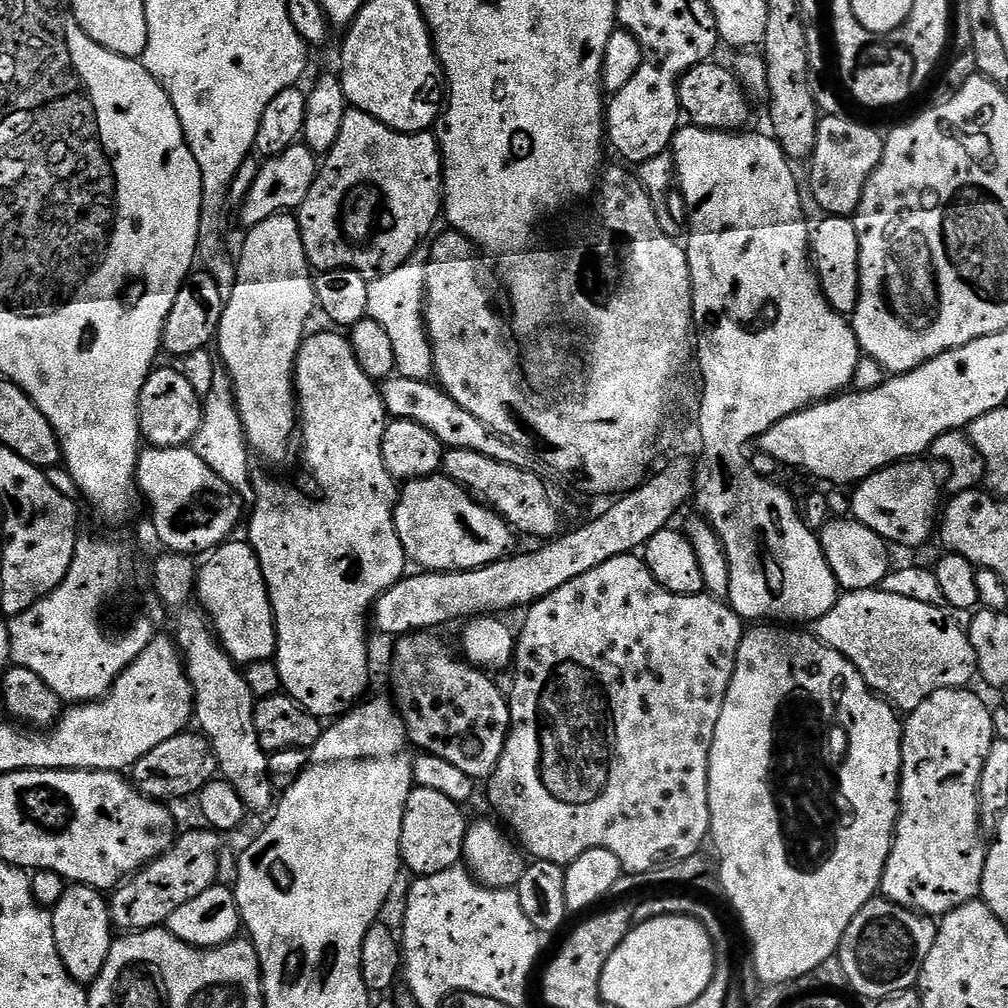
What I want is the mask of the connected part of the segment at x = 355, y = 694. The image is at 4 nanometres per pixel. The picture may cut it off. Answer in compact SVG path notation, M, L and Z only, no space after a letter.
M316 332L305 339L300 347L300 353L296 359L296 394L298 397L298 412L302 417L302 436L304 432L304 460L308 468L316 472L316 484L320 487L321 500L311 500L300 488L292 484L283 484L280 480L260 480L256 484L256 501L252 504L252 521L248 524L247 539L252 549L258 554L258 562L262 566L262 574L266 582L268 597L272 603L272 617L276 619L276 655L274 663L280 675L280 687L292 700L296 700L308 711L311 716L325 718L339 718L352 711L356 707L360 696L368 688L368 628L370 632L370 609L375 605L377 598L383 592L390 590L398 581L406 575L406 557L404 547L398 538L396 529L396 509L394 497L398 488L391 474L386 470L382 462L382 434L384 427L390 419L384 409L381 389L377 381L372 380L366 370L358 362L358 358L352 349L351 339L347 335L336 332Z

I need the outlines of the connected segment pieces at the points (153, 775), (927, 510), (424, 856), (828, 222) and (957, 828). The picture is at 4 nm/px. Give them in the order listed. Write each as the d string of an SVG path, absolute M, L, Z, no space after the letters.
M185 730L174 738L166 738L162 746L154 746L150 754L146 754L130 769L131 783L143 796L161 802L180 800L183 796L195 797L211 780L217 779L216 755L203 735L193 732Z
M909 458L871 472L865 480L855 485L851 515L878 533L889 545L901 544L909 550L925 547L938 528L942 484L938 476L936 480L933 465L924 462L920 458Z
M413 787L408 795L406 810L402 818L402 838L400 839L400 858L405 869L413 873L413 877L429 876L438 874L442 870L450 870L461 863L464 854L464 839L468 833L469 821L464 820L465 809L446 798L446 794L438 794L438 790L426 790L425 788Z
M825 215L810 232L810 260L814 265L820 293L836 313L851 317L860 297L860 247L855 219L846 216Z
M967 687L947 688L938 690L926 698L914 711L907 713L902 724L902 766L900 767L900 815L896 822L896 834L892 837L892 849L888 855L888 864L884 868L884 873L880 879L879 895L886 900L892 900L895 904L900 904L903 908L911 908L912 911L921 913L933 918L942 918L947 912L953 912L958 906L968 904L981 895L980 883L984 873L984 863L988 858L988 848L980 841L980 779L986 758L992 749L992 741L996 735L992 722L992 708L984 705L984 700L974 693L968 692Z

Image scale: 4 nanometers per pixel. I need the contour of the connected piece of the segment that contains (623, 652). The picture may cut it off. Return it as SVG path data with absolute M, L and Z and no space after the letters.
M636 554L610 558L610 562L594 566L594 570L586 570L586 574L566 582L566 586L558 586L558 590L536 601L527 612L528 617L520 632L518 628L514 667L511 669L512 692L508 696L508 709L512 725L508 728L508 741L498 766L486 780L488 800L501 816L499 819L511 829L519 847L532 860L545 860L561 866L571 864L574 858L586 854L586 850L605 848L614 854L614 858L618 858L625 873L633 872L644 878L653 868L697 855L712 831L708 802L710 750L714 726L718 726L718 714L722 714L724 695L736 665L736 627L741 627L740 617L725 601L714 596L679 596L666 590Z

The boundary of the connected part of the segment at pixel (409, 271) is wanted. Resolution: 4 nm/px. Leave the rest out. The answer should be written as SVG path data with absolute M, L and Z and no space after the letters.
M417 248L412 259L390 274L382 274L368 286L368 316L390 338L394 350L396 372L406 379L431 381L434 376L432 366L432 347L428 341L428 328L424 325L424 287L426 286L426 265L428 248Z

